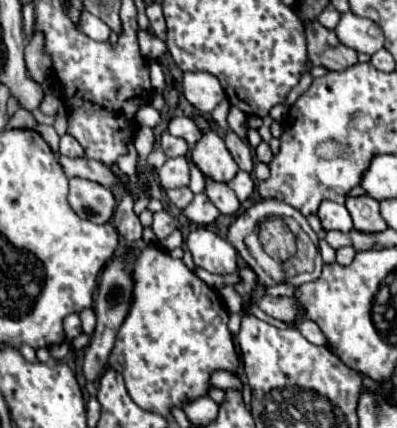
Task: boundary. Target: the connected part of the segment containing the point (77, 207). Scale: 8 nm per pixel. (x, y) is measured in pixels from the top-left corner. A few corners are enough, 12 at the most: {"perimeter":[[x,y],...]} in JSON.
{"perimeter":[[70,178],[68,202],[80,218],[108,222],[116,206],[108,188]]}

